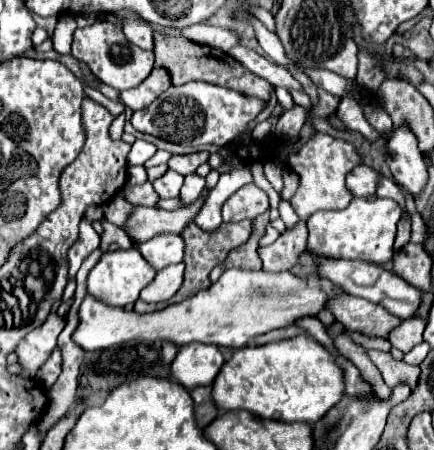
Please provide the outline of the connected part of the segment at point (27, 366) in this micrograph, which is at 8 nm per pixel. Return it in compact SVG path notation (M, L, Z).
M50 313L46 323L36 327L30 335L26 335L18 343L16 355L18 355L18 363L22 367L20 377L34 379L36 371L48 361L48 357L56 349L56 337L60 335L62 329L64 329L64 319L58 317L56 313Z

